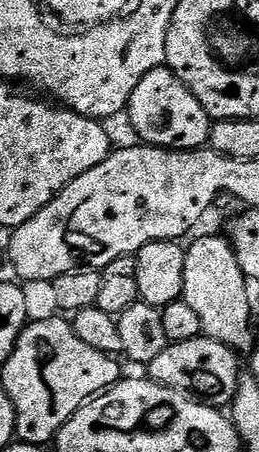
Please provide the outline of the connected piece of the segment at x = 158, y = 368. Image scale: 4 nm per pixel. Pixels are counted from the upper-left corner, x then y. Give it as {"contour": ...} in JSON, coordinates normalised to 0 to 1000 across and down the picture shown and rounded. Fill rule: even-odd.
{"contour":[[[799,746],[741,754],[645,759],[633,781],[571,805],[575,836],[649,861],[703,865],[776,889],[846,905],[884,903],[915,865],[915,834],[927,823],[927,785],[873,761]]]}

